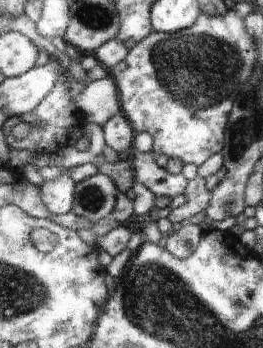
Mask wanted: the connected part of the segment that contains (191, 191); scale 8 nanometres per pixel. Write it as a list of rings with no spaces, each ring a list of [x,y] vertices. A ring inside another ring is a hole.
[[[195,176],[188,183],[185,193],[187,202],[183,206],[171,210],[166,216],[175,226],[183,224],[183,220],[189,220],[193,214],[206,211],[207,204],[210,204],[209,192],[205,190],[205,180],[201,176]]]

